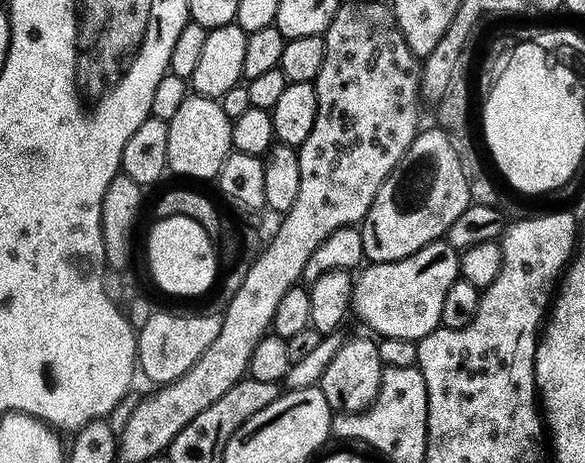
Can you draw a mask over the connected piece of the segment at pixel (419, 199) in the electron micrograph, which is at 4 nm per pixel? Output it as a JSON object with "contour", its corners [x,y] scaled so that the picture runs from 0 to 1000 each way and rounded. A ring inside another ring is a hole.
{"contour":[[[738,272],[733,285],[720,283],[680,350],[677,365],[663,378],[660,393],[653,393],[632,454],[614,486],[624,564],[638,570],[680,566],[721,540],[721,531],[754,516],[776,479],[776,471],[783,471],[783,462],[790,462],[790,454],[797,454],[802,438],[797,376],[790,376],[790,350],[783,350],[783,333],[776,333],[776,315],[750,274]]]}

